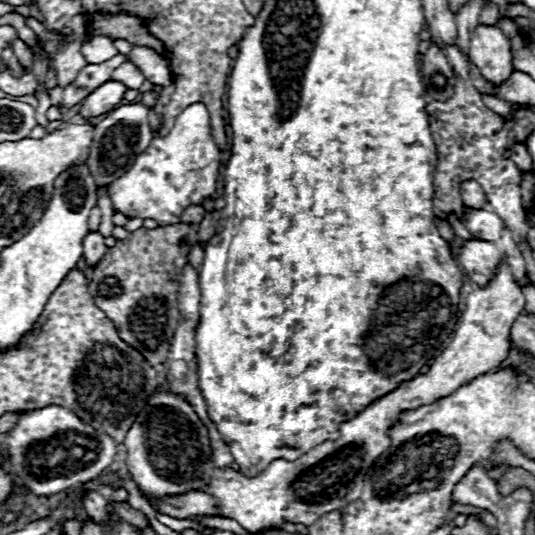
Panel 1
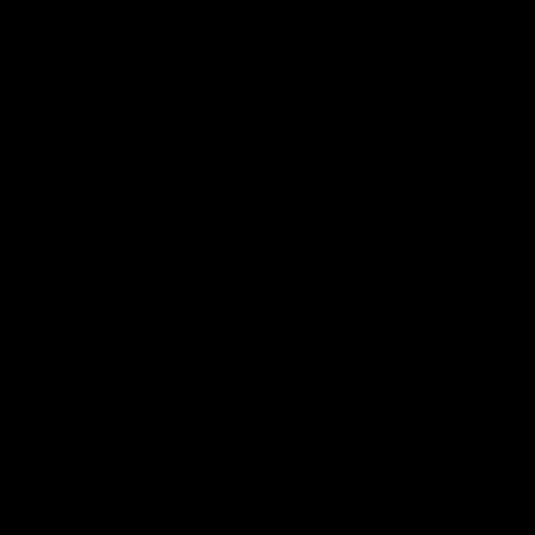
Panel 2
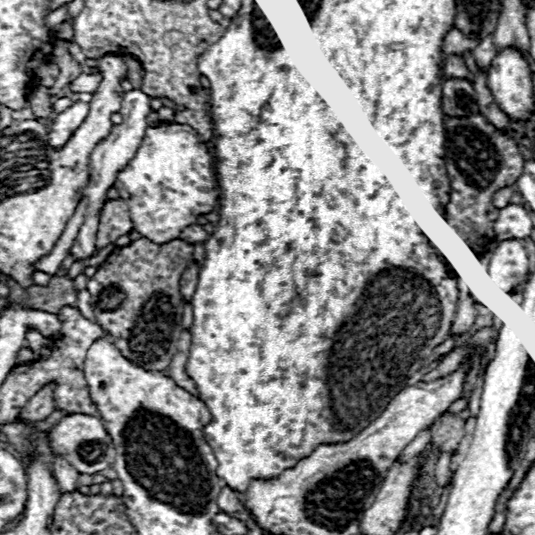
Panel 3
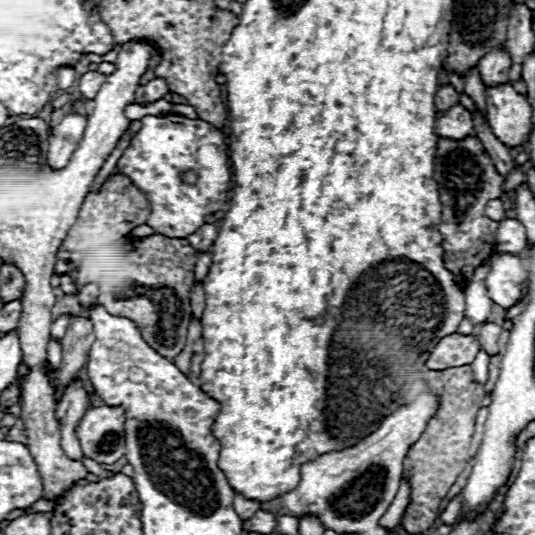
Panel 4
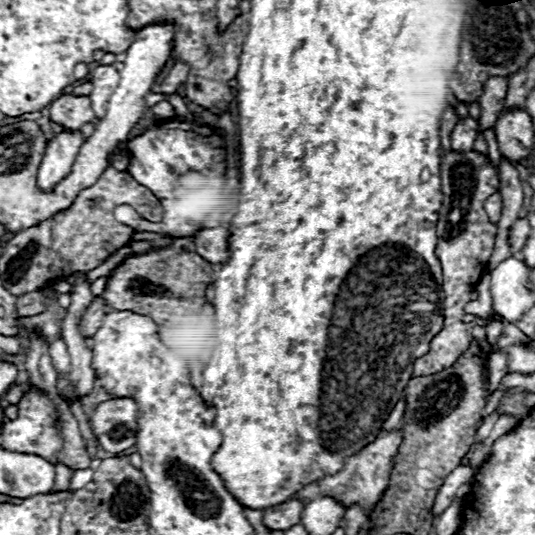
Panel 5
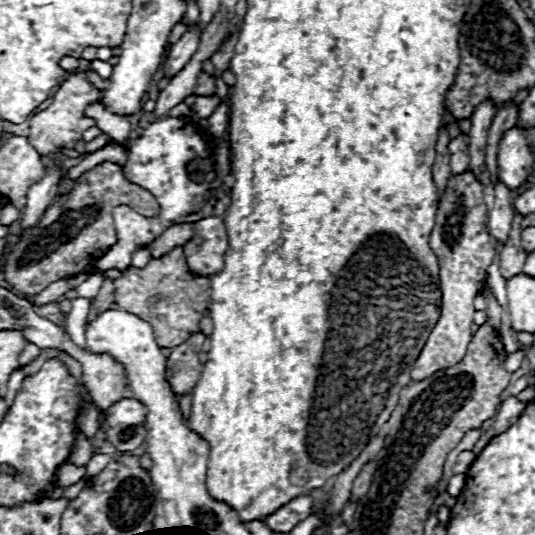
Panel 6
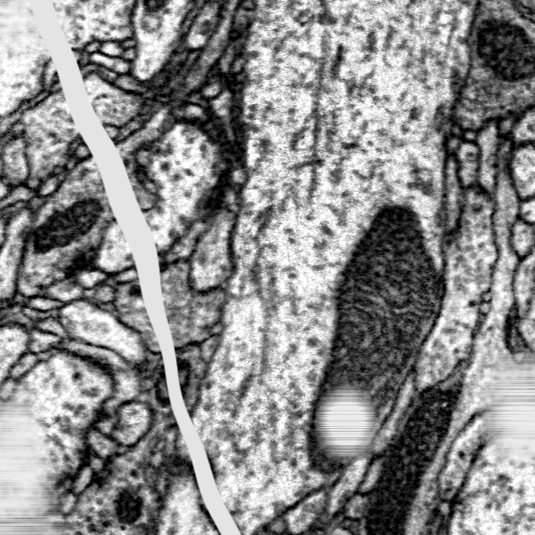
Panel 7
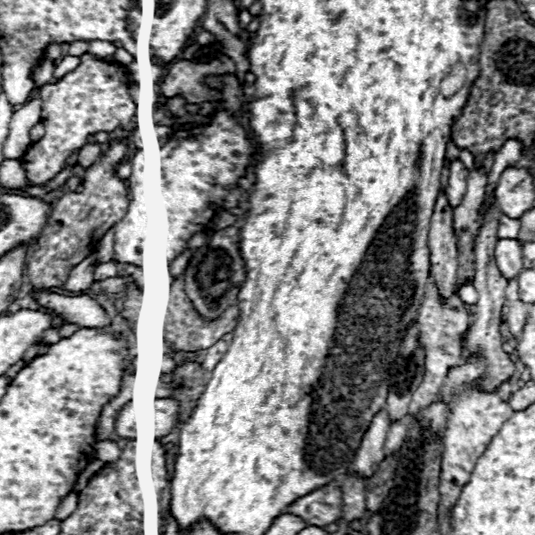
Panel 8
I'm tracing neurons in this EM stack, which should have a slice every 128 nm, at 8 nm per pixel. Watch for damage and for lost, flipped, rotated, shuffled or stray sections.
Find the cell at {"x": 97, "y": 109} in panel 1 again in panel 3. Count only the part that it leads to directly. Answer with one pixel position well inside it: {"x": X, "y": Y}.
{"x": 65, "y": 127}

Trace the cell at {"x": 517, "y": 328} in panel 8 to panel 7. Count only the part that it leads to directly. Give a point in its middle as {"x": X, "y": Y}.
{"x": 523, "y": 279}

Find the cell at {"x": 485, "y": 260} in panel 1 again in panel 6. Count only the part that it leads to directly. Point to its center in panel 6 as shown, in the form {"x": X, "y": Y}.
{"x": 532, "y": 302}

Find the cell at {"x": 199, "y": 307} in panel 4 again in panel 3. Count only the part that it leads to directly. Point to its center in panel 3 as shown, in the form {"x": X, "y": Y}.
{"x": 189, "y": 280}

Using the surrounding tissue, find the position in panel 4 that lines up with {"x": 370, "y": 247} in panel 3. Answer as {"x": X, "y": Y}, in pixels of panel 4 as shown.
{"x": 376, "y": 243}

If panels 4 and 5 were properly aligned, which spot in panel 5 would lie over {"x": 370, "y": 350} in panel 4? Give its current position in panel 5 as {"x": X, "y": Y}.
{"x": 367, "y": 349}

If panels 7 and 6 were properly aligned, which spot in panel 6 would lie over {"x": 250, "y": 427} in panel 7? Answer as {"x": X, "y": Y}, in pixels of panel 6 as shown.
{"x": 243, "y": 430}

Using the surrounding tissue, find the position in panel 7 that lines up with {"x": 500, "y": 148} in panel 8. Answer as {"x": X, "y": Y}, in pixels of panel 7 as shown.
{"x": 509, "y": 144}

